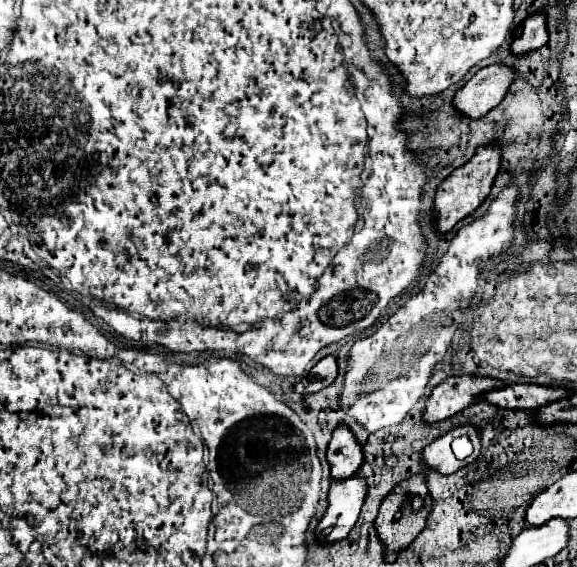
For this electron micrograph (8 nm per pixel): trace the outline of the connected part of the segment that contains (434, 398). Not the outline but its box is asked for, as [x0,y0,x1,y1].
[422,376,506,424]

